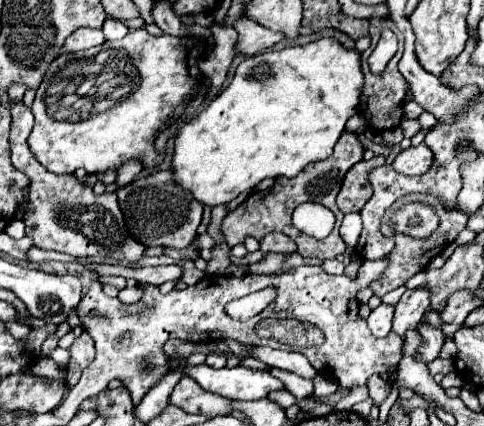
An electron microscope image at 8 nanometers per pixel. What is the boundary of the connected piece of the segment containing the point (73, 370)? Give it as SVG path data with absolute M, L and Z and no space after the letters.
M82 333L70 347L70 363L68 363L68 373L66 373L66 385L74 387L82 375L82 371L92 363L96 351L94 351L94 341L88 333Z

